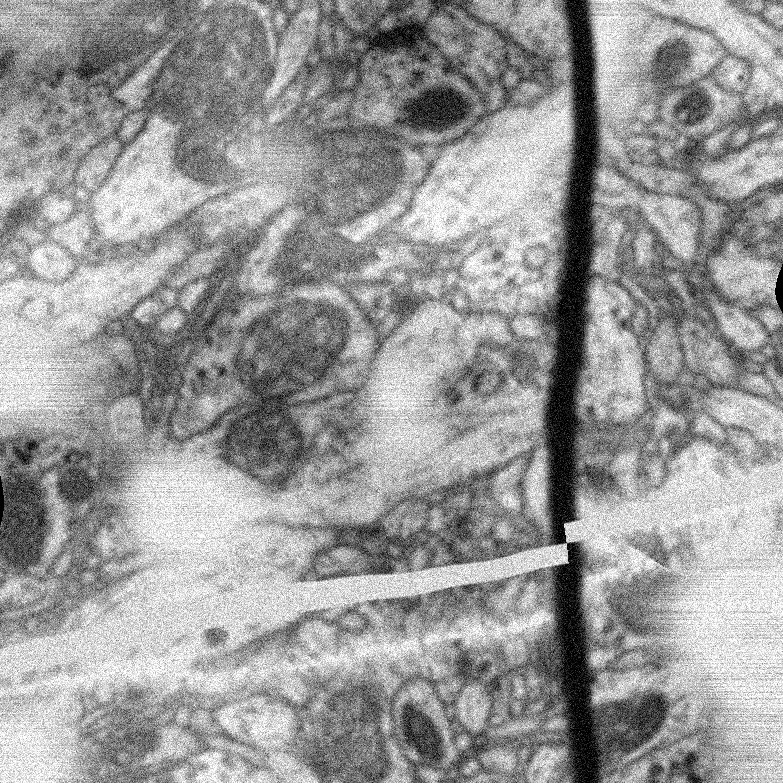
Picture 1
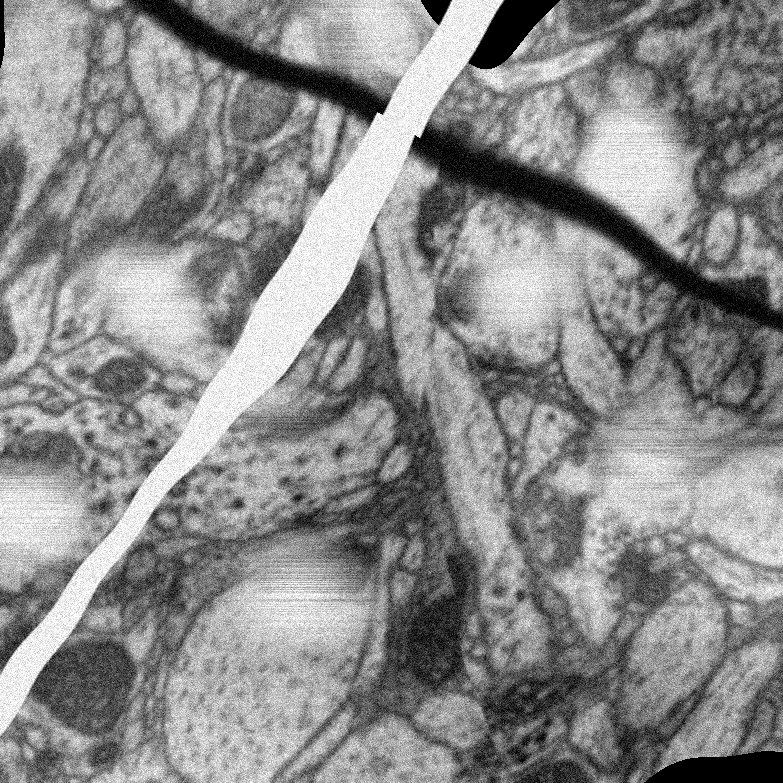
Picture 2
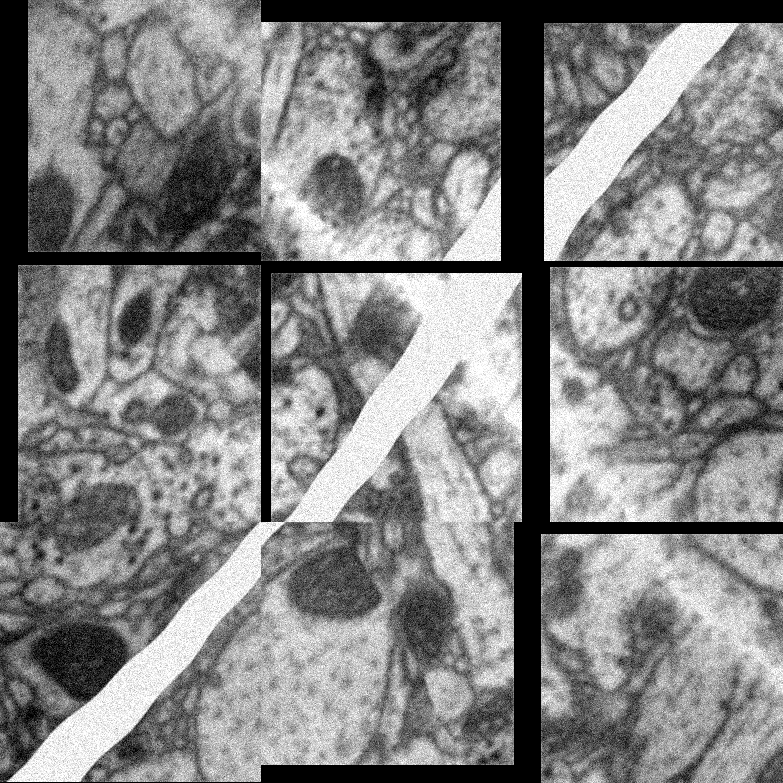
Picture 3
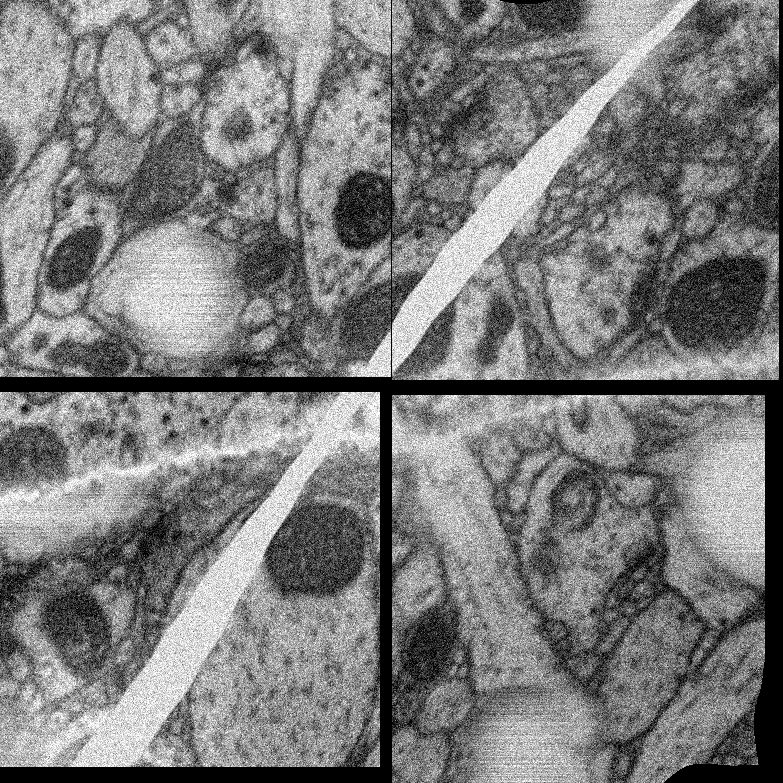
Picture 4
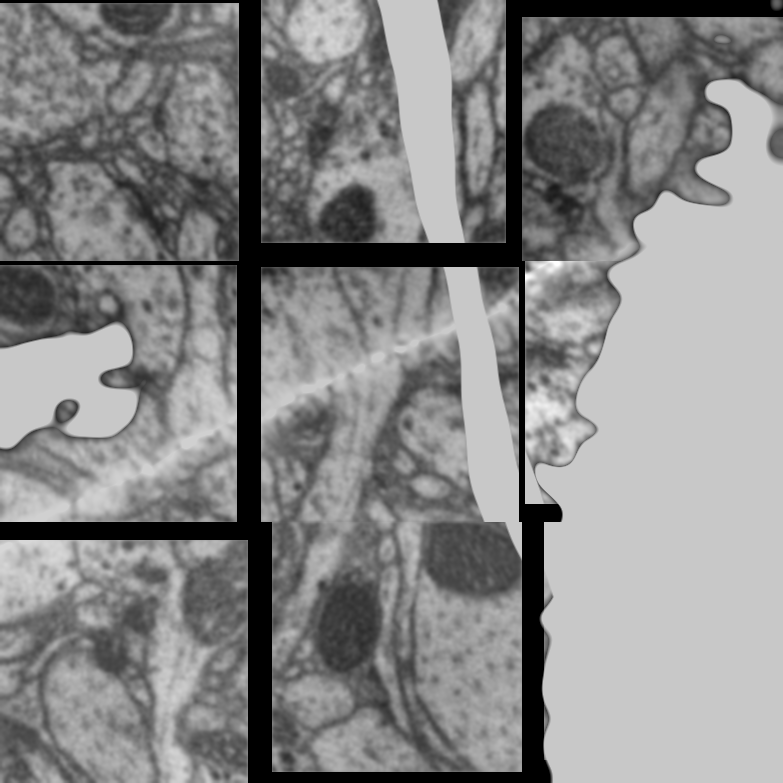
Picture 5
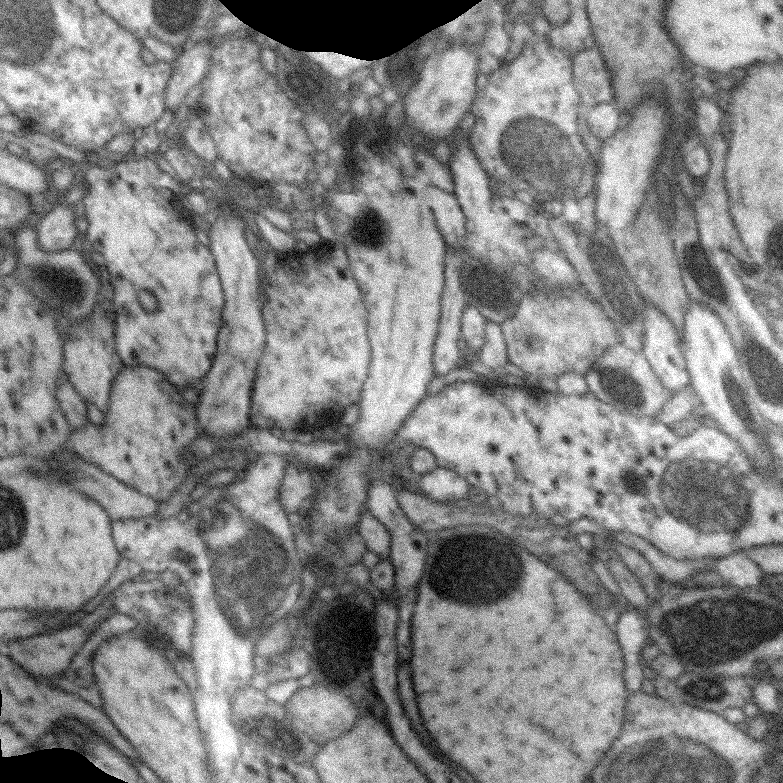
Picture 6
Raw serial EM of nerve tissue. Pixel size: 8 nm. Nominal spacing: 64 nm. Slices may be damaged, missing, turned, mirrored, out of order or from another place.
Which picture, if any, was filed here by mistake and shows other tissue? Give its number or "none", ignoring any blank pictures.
1

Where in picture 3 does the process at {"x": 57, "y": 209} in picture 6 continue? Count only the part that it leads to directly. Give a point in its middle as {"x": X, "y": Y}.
{"x": 717, "y": 232}

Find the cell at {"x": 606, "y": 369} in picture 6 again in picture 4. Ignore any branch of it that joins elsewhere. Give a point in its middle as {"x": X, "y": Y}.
{"x": 78, "y": 347}

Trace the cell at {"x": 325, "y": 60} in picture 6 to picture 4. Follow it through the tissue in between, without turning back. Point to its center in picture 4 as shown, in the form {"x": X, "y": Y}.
{"x": 382, "y": 17}

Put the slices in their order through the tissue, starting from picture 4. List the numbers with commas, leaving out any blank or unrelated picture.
4, 3, 2, 5, 6

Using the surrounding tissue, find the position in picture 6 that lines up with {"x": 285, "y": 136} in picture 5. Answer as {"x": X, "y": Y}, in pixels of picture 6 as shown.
{"x": 315, "y": 145}

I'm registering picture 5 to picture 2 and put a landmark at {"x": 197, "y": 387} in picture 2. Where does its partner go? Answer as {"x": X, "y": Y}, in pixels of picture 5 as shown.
{"x": 587, "y": 351}

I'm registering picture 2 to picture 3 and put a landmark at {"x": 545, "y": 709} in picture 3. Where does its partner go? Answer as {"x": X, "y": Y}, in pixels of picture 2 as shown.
{"x": 538, "y": 660}

